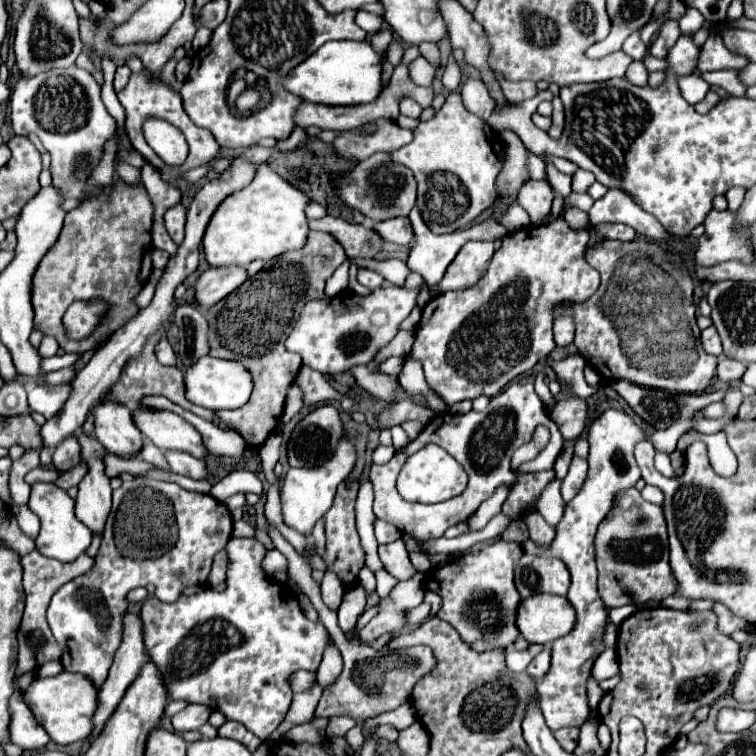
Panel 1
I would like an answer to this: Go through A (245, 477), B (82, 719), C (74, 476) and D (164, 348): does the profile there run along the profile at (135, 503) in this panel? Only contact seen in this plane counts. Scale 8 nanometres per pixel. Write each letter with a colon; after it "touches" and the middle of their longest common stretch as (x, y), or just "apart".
A: touches (216, 498)
B: touches (84, 675)
C: apart
D: apart

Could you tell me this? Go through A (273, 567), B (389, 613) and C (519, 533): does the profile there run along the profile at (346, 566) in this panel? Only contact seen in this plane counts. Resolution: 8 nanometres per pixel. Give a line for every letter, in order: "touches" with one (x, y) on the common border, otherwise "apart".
A: apart
B: apart
C: apart

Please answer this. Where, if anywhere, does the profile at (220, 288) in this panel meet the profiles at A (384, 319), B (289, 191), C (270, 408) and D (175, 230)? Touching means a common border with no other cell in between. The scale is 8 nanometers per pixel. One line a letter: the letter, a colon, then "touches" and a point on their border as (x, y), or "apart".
A: apart
B: touches (228, 265)
C: touches (227, 295)
D: apart

